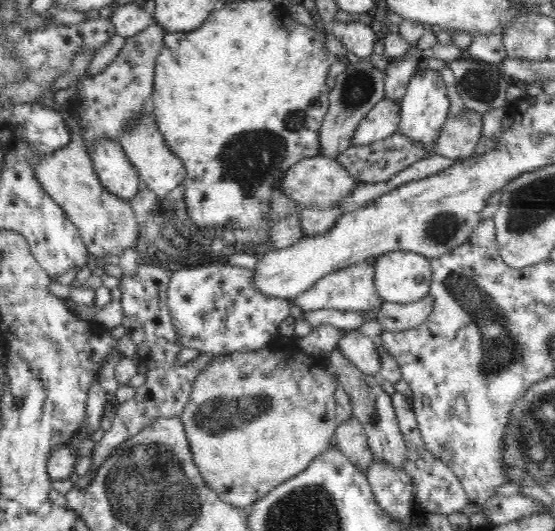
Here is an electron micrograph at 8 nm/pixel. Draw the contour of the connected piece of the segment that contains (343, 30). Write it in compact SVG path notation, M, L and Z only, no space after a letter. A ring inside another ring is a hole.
M335 21L329 28L335 39L339 39L345 49L357 55L361 62L370 59L376 39L371 26L359 21Z

